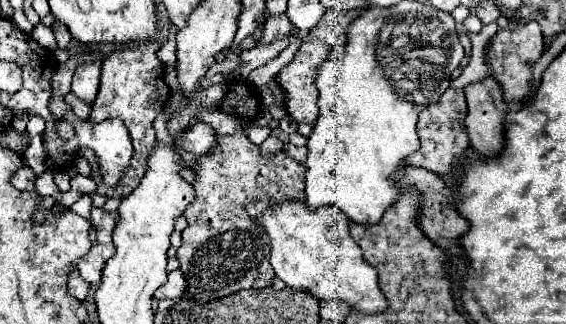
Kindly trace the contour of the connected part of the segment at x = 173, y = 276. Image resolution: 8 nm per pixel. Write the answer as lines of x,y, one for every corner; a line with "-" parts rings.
175,270
175,272
169,272
169,280
159,290
155,290
155,300
163,300
163,298
175,300
177,296
183,296
183,292
185,292
183,272

